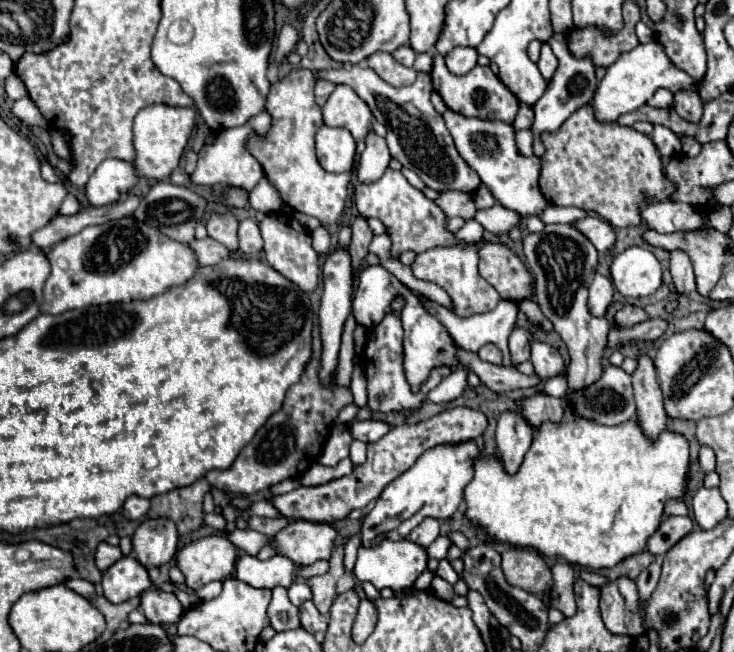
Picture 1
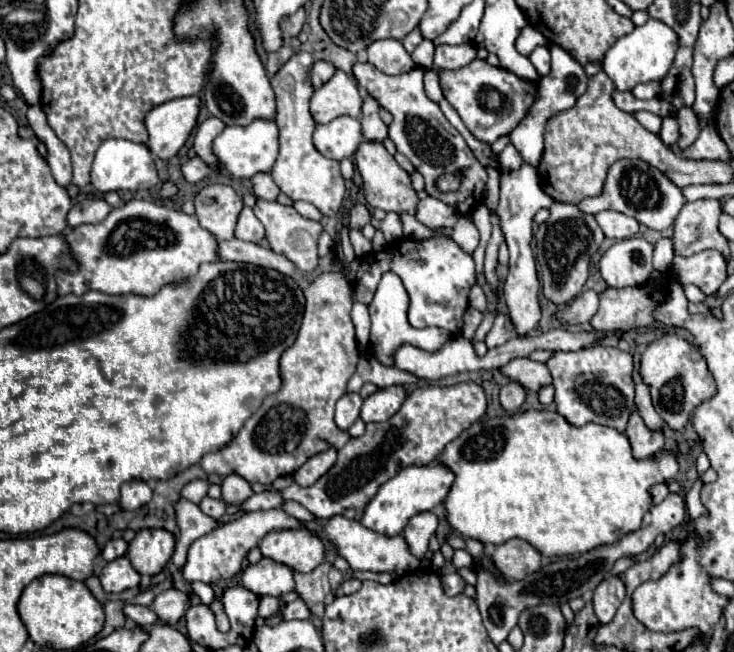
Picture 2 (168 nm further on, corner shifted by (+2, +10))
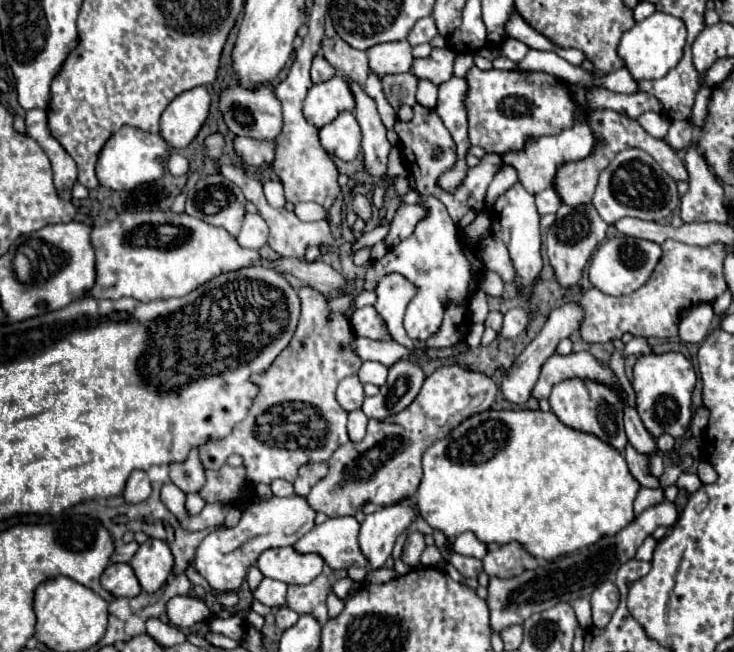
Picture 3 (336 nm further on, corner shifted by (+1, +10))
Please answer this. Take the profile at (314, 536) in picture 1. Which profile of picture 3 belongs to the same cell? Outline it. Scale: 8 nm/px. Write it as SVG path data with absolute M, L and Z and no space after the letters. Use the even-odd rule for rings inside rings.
M286 546L266 550L256 566L266 578L284 584L308 584L322 572L324 560L318 554L296 554L292 546Z

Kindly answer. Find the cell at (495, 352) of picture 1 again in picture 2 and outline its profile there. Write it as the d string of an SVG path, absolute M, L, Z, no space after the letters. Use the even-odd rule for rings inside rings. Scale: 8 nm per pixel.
M497 314L495 322L493 322L493 328L491 328L489 334L485 336L485 344L487 344L487 348L491 350L491 348L495 348L495 346L505 344L505 342L507 342L509 338L513 338L513 336L515 336L515 330L513 330L511 320L509 320L507 316L503 316L503 314Z

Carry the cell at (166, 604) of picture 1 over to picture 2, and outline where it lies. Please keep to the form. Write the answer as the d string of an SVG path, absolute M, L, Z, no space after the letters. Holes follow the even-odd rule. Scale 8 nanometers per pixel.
M169 588L169 590L163 590L161 594L155 596L155 600L151 604L151 610L159 616L159 620L175 624L185 614L189 604L191 602L189 602L187 594L179 592L177 588Z

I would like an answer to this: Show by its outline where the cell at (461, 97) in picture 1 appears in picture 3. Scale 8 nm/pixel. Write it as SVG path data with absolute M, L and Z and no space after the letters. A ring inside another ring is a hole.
M476 66L466 74L468 80L468 124L470 124L470 144L484 148L488 154L506 154L524 150L524 144L538 140L540 136L554 136L566 128L574 126L574 114L578 110L576 100L564 80L558 80L546 72L524 72L524 70L478 70Z

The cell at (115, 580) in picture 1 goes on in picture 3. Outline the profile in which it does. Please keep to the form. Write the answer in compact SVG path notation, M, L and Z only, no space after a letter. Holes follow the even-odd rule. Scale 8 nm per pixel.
M110 564L102 574L102 588L116 598L134 598L142 592L138 578L128 564Z

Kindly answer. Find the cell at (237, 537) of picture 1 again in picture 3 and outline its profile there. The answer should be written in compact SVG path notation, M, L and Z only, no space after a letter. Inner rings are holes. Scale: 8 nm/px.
M164 482L162 490L160 490L160 498L162 498L162 502L168 506L168 510L170 510L172 514L176 514L176 518L182 520L184 516L188 516L188 514L186 514L186 508L184 508L186 494L184 494L178 486L174 486L172 482Z

